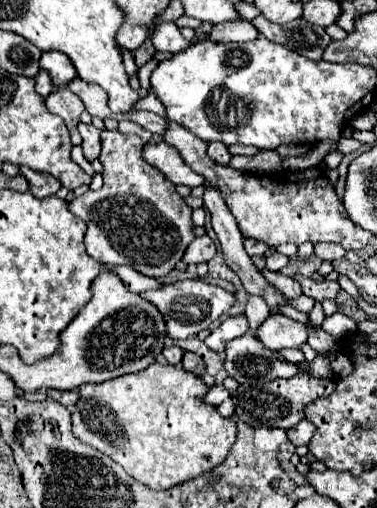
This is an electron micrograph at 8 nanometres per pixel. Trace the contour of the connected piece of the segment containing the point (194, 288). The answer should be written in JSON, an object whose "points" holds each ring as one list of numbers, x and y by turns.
{"points":[[201,279,177,281,177,283,171,283,171,285,163,285,159,289,143,291,139,295,141,295,141,299,153,303,161,311,165,325,167,325,167,335,171,339,187,339,187,337,197,335,199,331,207,329,215,319,219,319,223,313,227,313,229,307,233,305,233,301,235,301,233,293,229,293,221,287,209,285]]}

